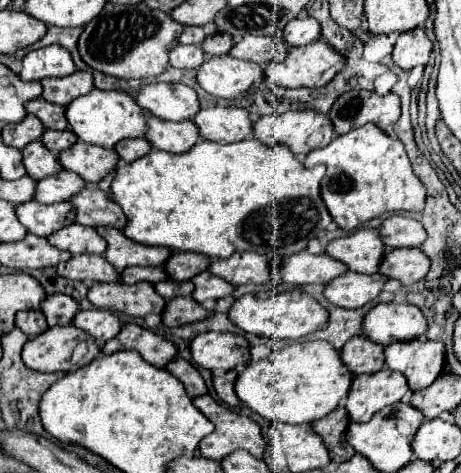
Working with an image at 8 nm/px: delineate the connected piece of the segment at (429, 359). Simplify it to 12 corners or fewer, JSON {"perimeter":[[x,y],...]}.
{"perimeter":[[392,342],[386,366],[410,390],[430,386],[444,370],[444,344]]}

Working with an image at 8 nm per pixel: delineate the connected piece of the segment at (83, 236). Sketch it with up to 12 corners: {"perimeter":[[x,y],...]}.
{"perimeter":[[80,224],[60,228],[48,242],[70,254],[102,254],[104,238]]}

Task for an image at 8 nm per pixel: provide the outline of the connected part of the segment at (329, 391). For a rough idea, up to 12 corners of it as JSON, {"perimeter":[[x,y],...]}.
{"perimeter":[[330,342],[250,362],[236,396],[274,422],[340,406],[352,374]]}

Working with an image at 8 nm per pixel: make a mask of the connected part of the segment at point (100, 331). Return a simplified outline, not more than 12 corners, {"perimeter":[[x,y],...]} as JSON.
{"perimeter":[[110,310],[76,312],[72,324],[98,346],[122,328]]}

